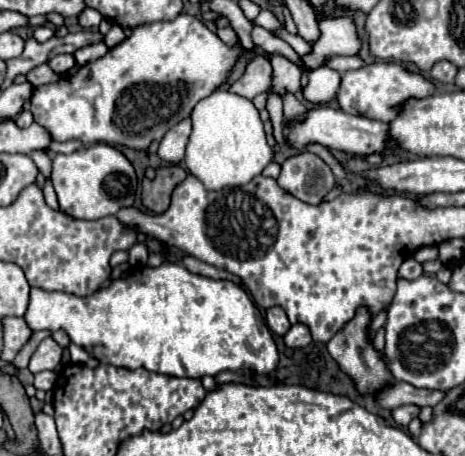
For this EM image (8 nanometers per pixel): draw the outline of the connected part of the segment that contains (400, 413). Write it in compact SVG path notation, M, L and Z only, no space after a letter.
M413 404L411 406L399 406L393 410L393 418L399 426L407 426L415 416L419 416L419 412L421 412L421 408L413 406Z

